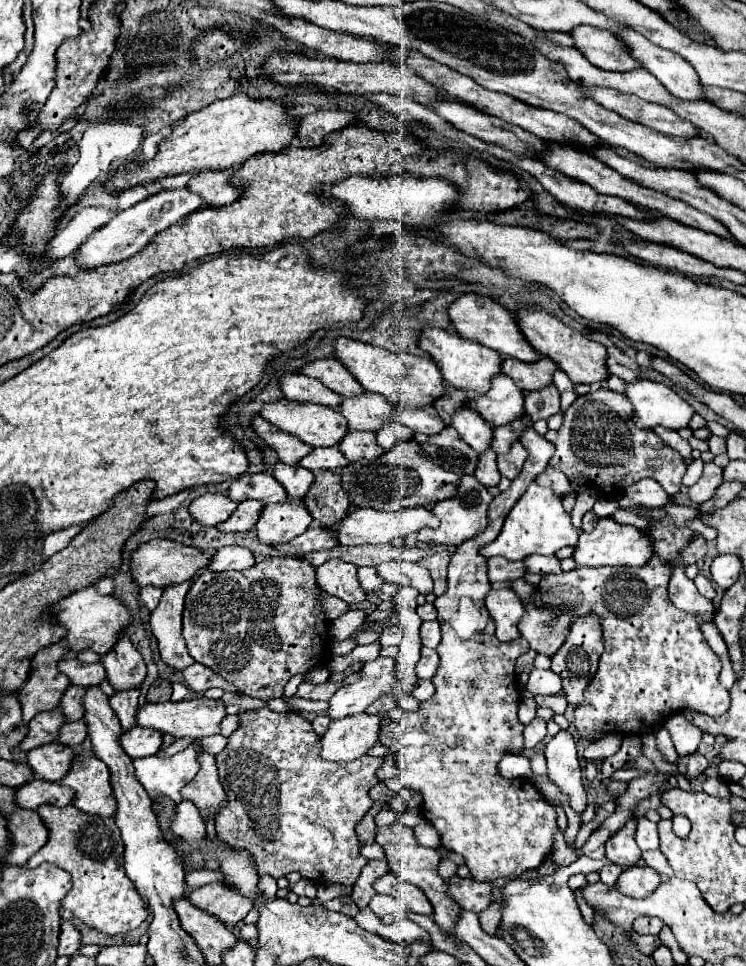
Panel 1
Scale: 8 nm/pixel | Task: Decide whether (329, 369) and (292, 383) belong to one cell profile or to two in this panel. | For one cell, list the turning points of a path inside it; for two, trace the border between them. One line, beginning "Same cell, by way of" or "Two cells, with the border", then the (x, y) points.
Two cells, with the border (301, 372), (311, 378), (315, 378), (315, 380), (319, 380), (327, 388), (330, 388), (333, 392), (340, 394), (344, 398)

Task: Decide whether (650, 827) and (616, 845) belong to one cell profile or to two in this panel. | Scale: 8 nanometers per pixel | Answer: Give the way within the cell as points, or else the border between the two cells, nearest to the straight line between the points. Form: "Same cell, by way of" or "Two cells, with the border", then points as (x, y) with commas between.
Two cells, with the border (638, 821), (635, 832), (635, 838), (637, 844), (640, 846), (640, 849), (642, 851)

